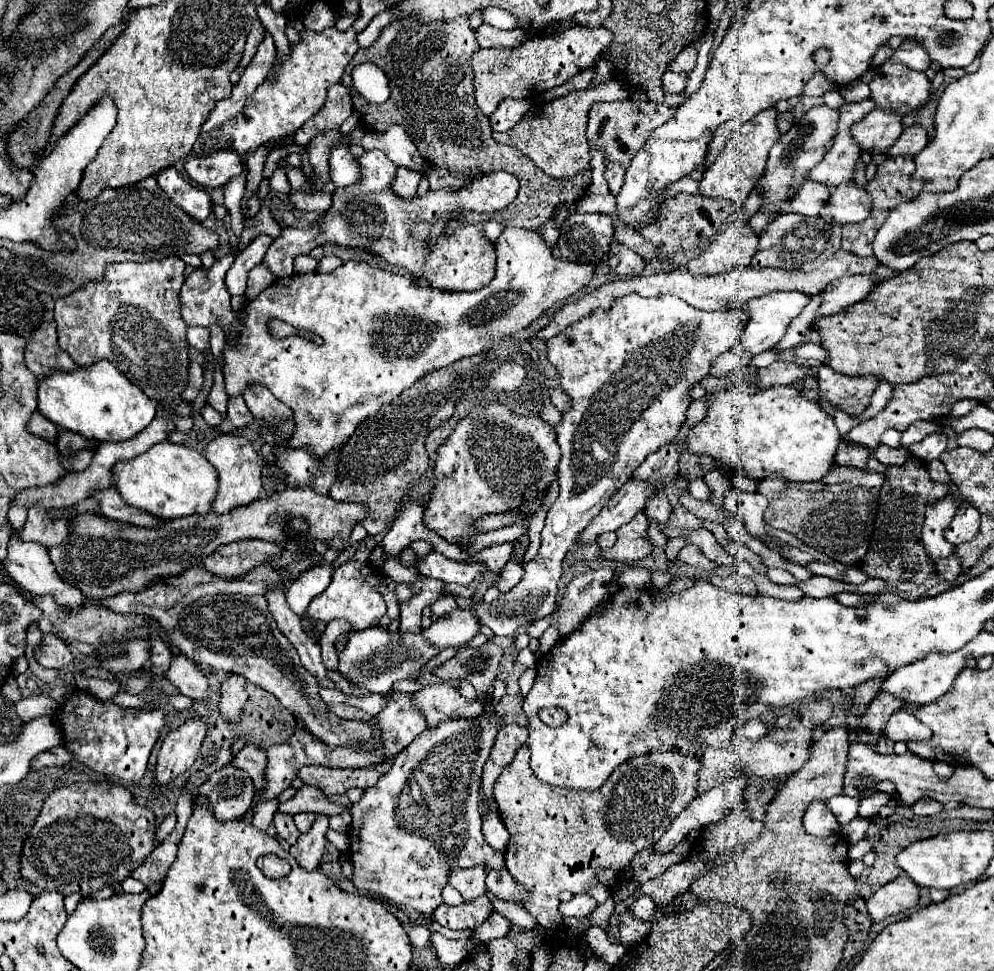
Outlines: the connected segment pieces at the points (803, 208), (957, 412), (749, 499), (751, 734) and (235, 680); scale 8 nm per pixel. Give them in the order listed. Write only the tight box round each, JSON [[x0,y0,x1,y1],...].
[[788,181,830,217],[950,399,978,417],[724,489,770,537],[742,719,768,741],[218,675,248,725]]

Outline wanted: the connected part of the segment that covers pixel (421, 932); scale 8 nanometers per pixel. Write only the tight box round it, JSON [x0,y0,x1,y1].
[408,925,430,949]

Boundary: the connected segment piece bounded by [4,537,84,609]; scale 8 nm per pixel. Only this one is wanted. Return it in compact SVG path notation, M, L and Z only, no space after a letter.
M12 537L10 547L8 547L8 557L4 561L4 567L8 571L8 575L22 585L24 591L32 593L32 595L52 595L56 603L60 603L66 609L82 609L84 607L84 597L82 593L78 593L78 589L74 589L70 583L62 581L62 577L58 577L58 573L54 573L54 565L48 557L46 547L38 545L38 543L24 543L18 537Z

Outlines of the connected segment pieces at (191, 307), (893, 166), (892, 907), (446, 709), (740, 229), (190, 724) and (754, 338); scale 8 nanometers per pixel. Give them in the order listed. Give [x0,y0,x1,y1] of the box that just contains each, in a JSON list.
[[180,255,242,343],[868,155,920,209],[868,875,920,921],[414,683,484,729],[686,223,758,275],[156,717,208,785],[736,291,810,355]]

